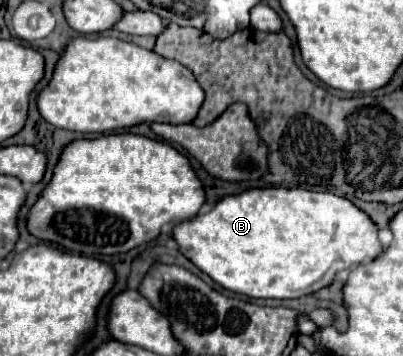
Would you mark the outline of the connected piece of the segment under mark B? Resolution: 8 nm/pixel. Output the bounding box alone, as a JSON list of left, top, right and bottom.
[173,188,383,300]

